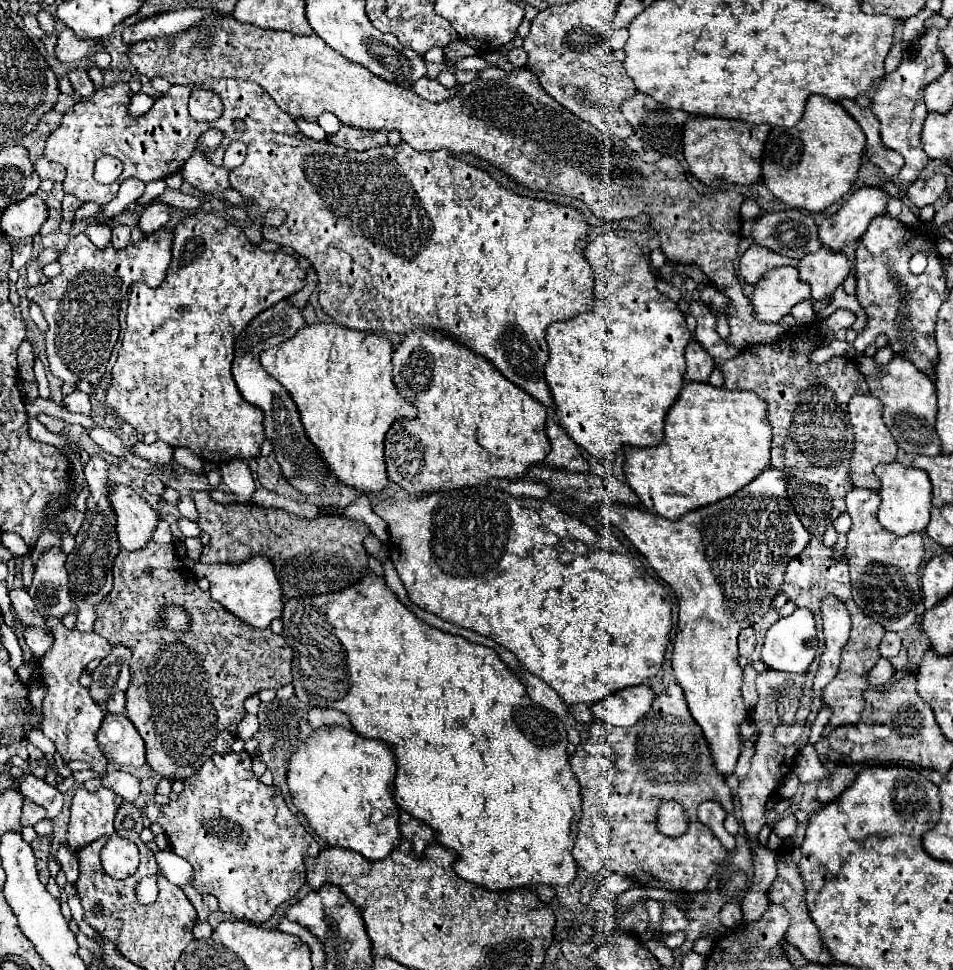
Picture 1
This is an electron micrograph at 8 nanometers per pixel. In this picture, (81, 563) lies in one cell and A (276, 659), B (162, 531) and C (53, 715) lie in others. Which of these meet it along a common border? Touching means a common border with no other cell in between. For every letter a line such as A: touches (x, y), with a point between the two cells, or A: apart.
A: touches (105, 594)
B: apart
C: touches (83, 632)

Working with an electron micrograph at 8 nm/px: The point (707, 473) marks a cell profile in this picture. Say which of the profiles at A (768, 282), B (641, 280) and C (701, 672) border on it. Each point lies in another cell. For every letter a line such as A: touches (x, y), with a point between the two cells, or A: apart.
A: apart
B: touches (663, 426)
C: touches (702, 505)

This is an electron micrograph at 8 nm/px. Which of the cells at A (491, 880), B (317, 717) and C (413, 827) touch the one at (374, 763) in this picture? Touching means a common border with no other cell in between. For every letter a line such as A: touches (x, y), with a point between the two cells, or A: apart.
A: touches (395, 759)
B: touches (335, 725)
C: touches (398, 824)

